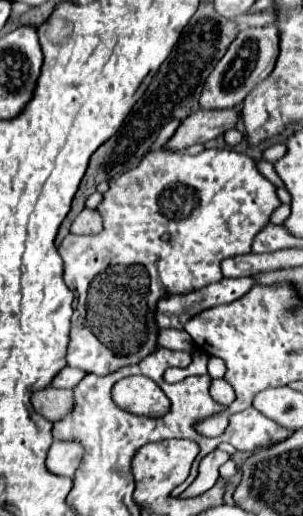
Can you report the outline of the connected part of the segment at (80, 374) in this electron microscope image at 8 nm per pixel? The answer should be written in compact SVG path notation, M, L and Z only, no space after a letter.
M64 367L52 381L54 387L60 387L60 389L74 389L82 379L84 379L84 371L80 369L74 369L74 367Z

